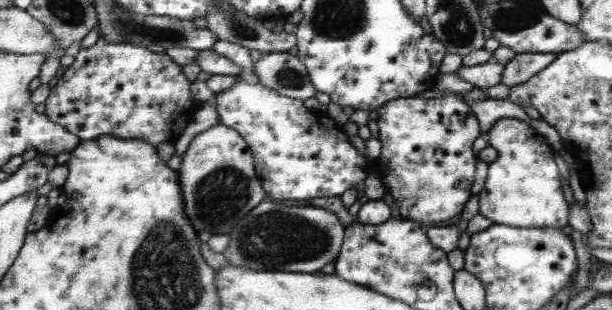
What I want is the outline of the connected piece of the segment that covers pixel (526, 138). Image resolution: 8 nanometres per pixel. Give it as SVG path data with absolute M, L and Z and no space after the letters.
M500 118L497 119L491 127L486 132L487 141L486 143L496 150L496 157L492 163L487 164L487 173L484 181L483 189L478 192L478 213L483 216L487 220L493 222L493 225L496 224L506 224L513 228L557 228L561 229L563 226L567 225L567 216L569 216L569 208L567 208L567 202L565 202L565 198L563 198L563 194L561 194L561 186L559 186L559 172L557 172L557 165L555 165L555 160L553 160L553 151L552 148L549 148L548 144L545 144L541 138L541 134L537 134L530 125L528 125L525 121L516 119L516 118Z

